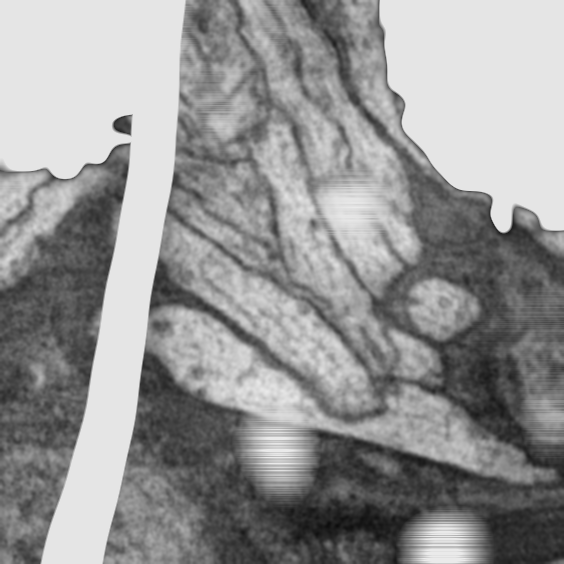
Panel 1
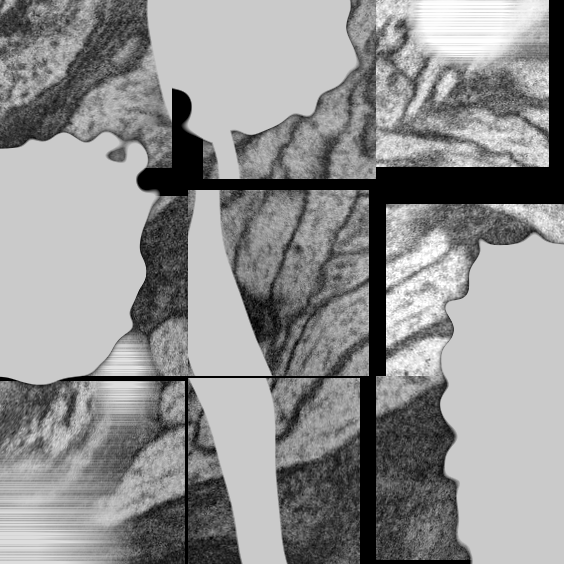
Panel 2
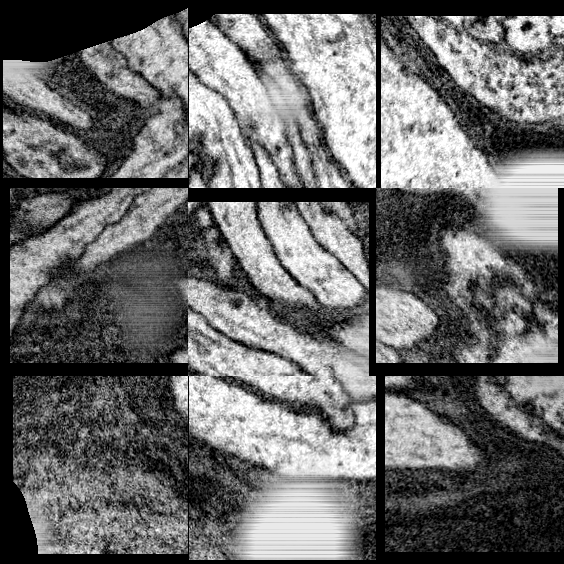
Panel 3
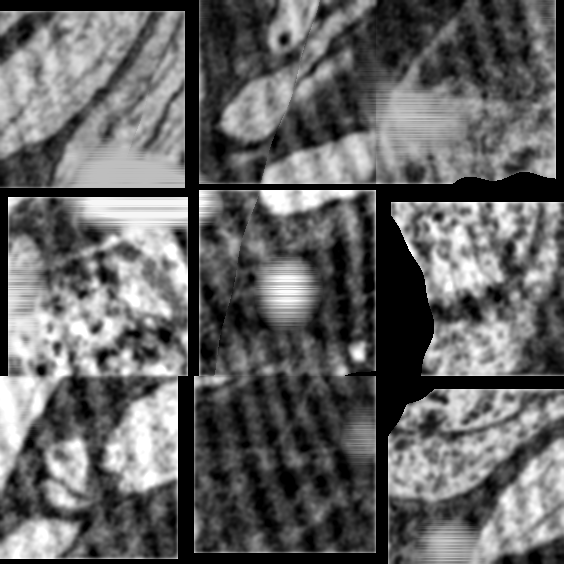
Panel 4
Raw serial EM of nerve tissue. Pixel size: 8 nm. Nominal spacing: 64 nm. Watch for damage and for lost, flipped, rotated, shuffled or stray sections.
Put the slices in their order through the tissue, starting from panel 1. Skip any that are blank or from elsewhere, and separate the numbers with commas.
1, 2, 3, 4

